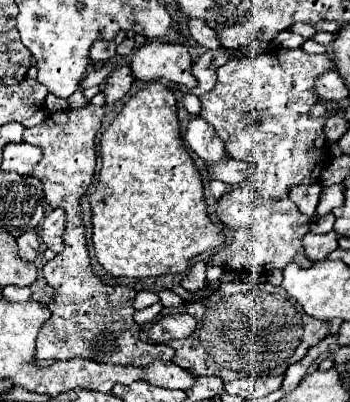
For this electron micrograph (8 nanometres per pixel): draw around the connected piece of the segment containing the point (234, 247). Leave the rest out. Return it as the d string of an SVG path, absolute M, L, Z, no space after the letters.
M278 47L254 57L232 57L226 65L216 69L218 79L214 89L200 95L200 115L212 123L218 137L226 145L226 153L232 159L242 159L254 167L252 177L232 185L230 191L216 203L216 217L230 231L230 241L208 259L208 265L220 265L236 273L270 273L274 269L284 269L288 263L298 263L302 267L312 265L304 257L302 249L302 237L310 231L310 221L306 215L296 211L288 191L294 185L316 183L322 169L330 163L328 141L324 137L324 119L308 117L310 107L318 101L316 93L312 91L314 79L328 69L334 69L334 63L326 53L308 55L302 49Z

